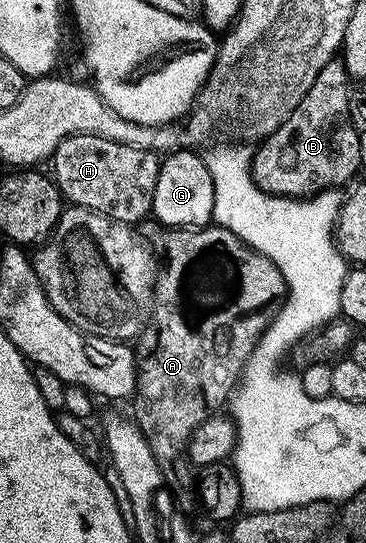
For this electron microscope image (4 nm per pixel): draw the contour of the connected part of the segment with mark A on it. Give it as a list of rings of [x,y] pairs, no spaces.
[[[156,221],[150,224],[143,235],[157,260],[158,272],[153,286],[153,313],[135,340],[137,390],[131,399],[131,415],[149,442],[151,453],[155,453],[166,484],[181,496],[195,487],[195,471],[187,458],[189,440],[203,421],[218,414],[224,408],[221,406],[230,402],[239,376],[261,335],[273,324],[287,292],[283,273],[279,273],[276,265],[226,227],[162,227]]]

